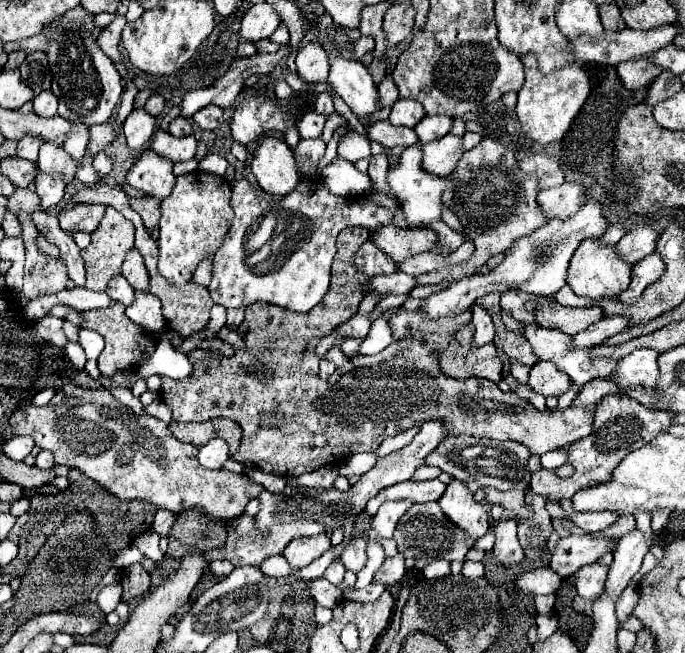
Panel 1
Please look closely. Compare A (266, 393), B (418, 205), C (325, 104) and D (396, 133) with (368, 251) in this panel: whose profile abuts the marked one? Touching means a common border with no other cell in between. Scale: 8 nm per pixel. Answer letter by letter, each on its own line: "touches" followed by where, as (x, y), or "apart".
A: touches (354, 262)
B: apart
C: apart
D: apart

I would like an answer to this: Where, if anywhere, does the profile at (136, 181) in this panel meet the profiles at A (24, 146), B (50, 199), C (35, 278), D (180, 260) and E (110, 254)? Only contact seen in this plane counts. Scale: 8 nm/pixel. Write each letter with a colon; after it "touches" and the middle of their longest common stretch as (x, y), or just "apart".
A: apart
B: apart
C: apart
D: touches (171, 191)
E: apart

